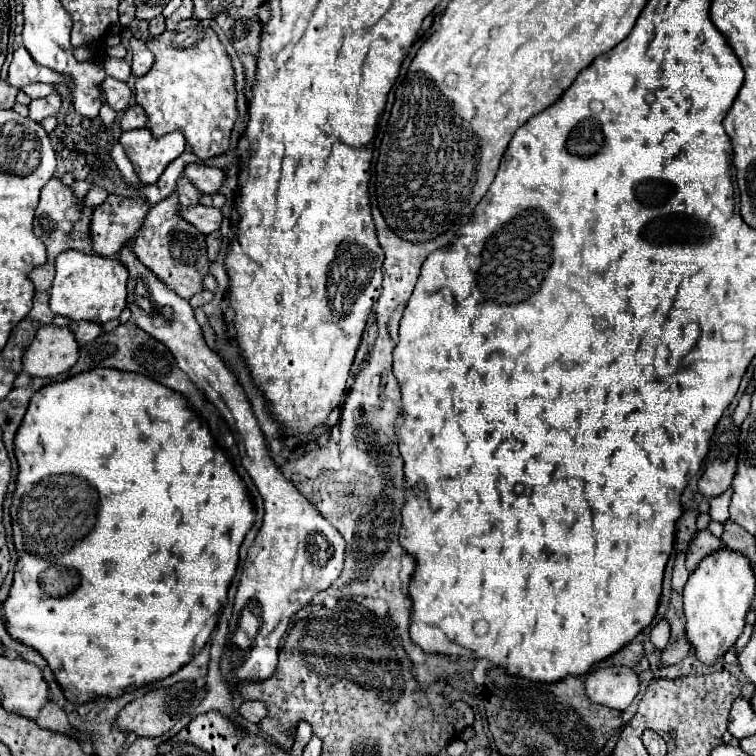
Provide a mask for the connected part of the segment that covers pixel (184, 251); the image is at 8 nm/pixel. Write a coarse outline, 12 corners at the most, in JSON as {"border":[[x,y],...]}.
{"border":[[151,207],[131,249],[183,299],[203,291],[205,235]]}

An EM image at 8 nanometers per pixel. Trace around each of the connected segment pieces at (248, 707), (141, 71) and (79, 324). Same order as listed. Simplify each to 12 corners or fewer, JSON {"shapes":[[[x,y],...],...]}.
{"shapes":[[[243,703],[239,713],[251,723],[259,723],[267,709],[259,703]],[[131,37],[131,73],[145,75],[153,65],[145,43]],[[71,321],[79,345],[93,341],[101,325],[89,321]]]}

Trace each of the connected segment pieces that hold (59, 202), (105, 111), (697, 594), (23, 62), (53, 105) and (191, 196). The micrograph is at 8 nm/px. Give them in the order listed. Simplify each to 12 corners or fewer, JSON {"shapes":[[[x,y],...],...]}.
{"shapes":[[[49,179],[33,233],[47,263],[33,269],[35,291],[49,291],[55,257],[91,253],[89,209],[61,179]],[[101,86],[101,99],[103,105],[99,116],[106,131],[115,121],[117,113],[107,105],[105,92]],[[711,553],[683,589],[685,637],[715,665],[741,637],[755,575]],[[23,47],[13,53],[9,85],[65,84],[67,75],[37,65]],[[51,93],[29,103],[29,119],[57,115],[61,97]],[[187,177],[177,179],[179,203],[197,203],[199,191]]]}

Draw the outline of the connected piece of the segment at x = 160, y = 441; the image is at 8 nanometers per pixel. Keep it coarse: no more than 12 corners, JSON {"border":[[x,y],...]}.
{"border":[[39,389],[7,633],[72,702],[207,645],[255,519],[179,393]]}

